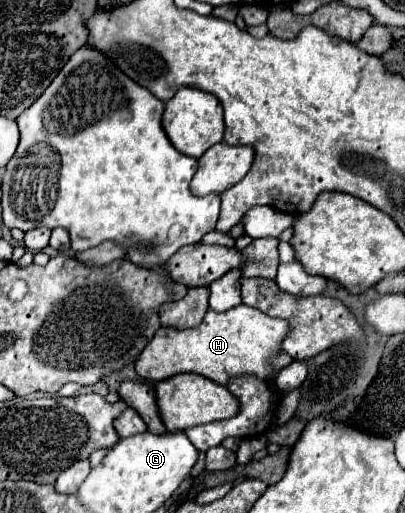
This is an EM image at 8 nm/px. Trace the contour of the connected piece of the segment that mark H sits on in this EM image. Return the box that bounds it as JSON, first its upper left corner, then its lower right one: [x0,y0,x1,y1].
[135,304,287,386]

